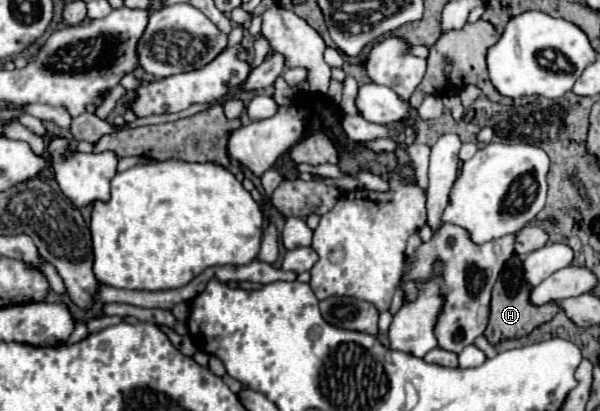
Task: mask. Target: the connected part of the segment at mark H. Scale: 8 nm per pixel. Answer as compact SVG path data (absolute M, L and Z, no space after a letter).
M514 255L502 275L498 277L494 289L492 289L492 303L490 303L490 323L484 331L484 337L488 339L488 343L496 345L504 339L516 339L516 337L526 337L530 335L536 327L544 325L546 321L552 321L556 317L556 313L560 311L560 307L556 303L548 303L548 305L542 305L542 307L534 307L530 305L528 301L528 285L524 283L522 279L522 263L520 263L520 257Z

